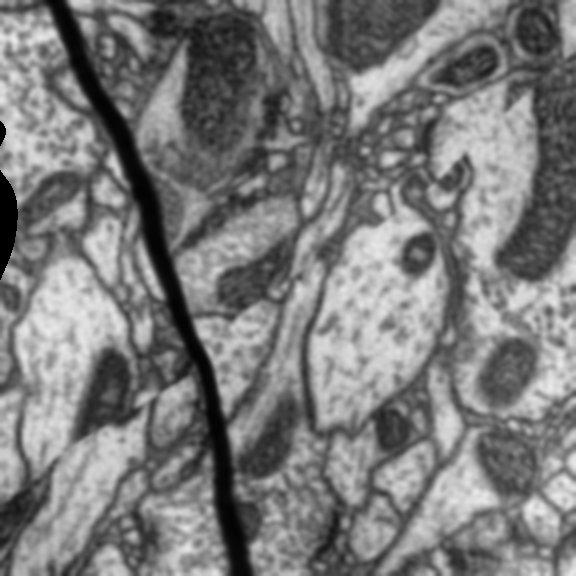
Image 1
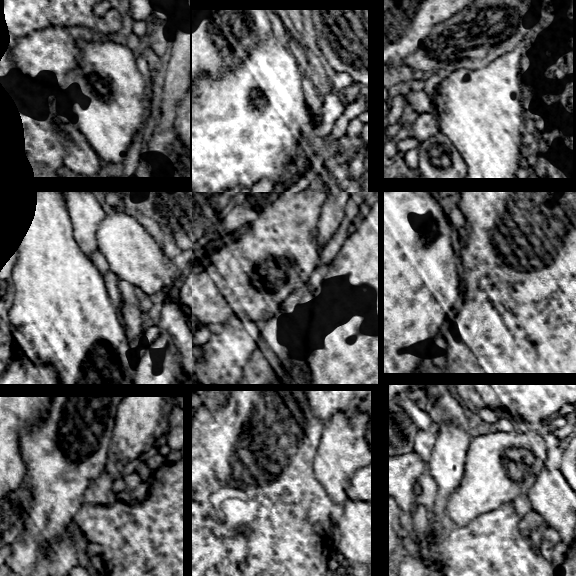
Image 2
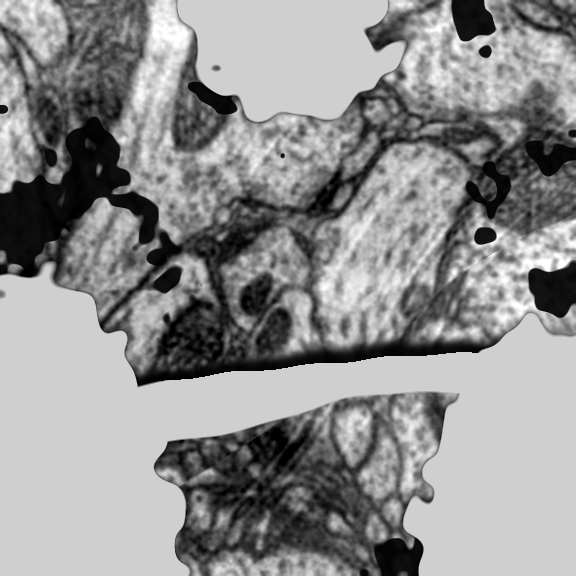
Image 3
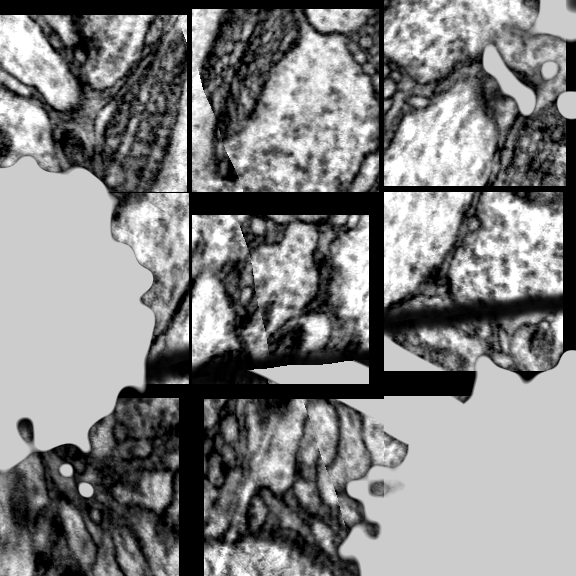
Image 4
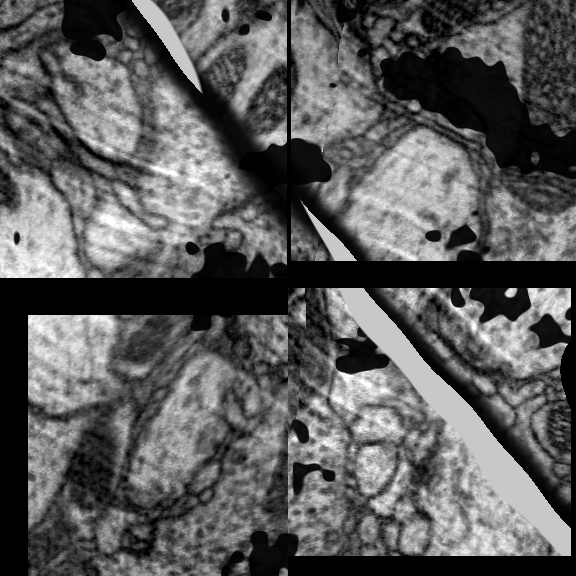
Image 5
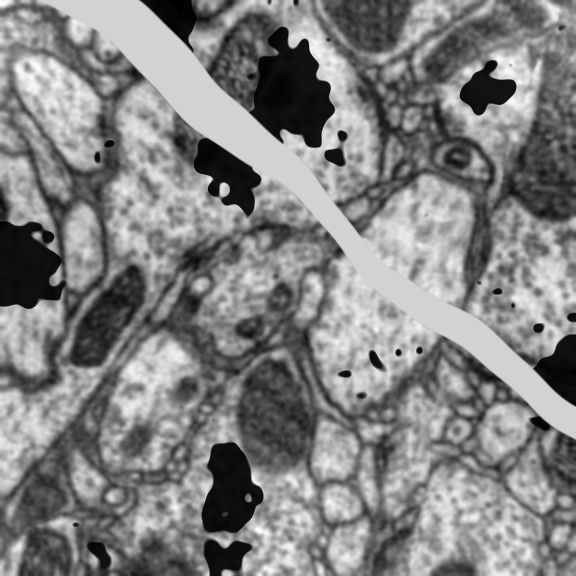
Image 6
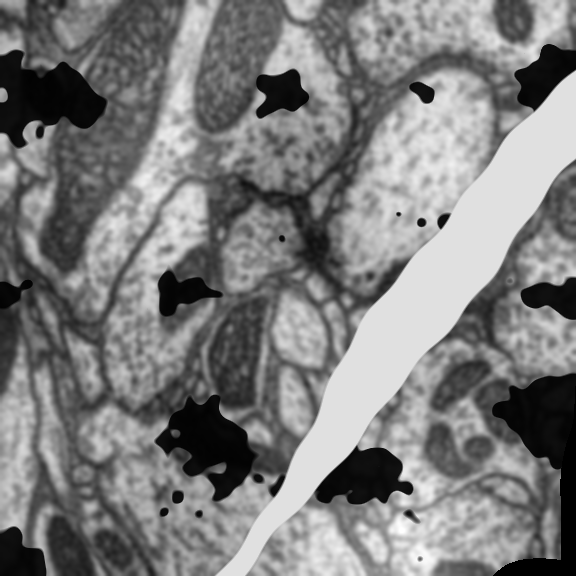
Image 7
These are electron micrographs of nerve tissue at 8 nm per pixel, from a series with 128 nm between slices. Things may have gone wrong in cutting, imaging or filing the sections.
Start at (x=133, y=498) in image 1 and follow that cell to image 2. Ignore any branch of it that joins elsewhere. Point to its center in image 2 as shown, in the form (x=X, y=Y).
(x=100, y=493)

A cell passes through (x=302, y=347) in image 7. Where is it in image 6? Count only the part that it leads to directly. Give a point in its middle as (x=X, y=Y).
(x=335, y=452)

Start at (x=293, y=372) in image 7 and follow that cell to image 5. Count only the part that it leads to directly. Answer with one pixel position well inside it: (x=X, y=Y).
(x=375, y=424)

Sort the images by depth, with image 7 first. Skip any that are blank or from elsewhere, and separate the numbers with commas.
7, 4, 3, 6, 5, 2, 1

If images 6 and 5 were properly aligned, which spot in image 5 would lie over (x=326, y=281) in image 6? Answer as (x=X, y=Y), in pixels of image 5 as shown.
(x=341, y=204)

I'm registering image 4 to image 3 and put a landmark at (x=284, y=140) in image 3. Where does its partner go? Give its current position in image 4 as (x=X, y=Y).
(x=301, y=140)

